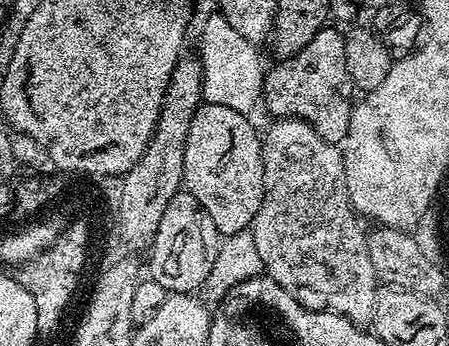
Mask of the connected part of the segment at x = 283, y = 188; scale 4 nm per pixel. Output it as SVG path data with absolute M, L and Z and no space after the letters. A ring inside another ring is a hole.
M280 118L272 123L261 138L263 199L249 227L266 277L281 284L281 288L305 308L328 310L345 316L357 326L370 327L375 321L381 283L375 274L373 260L369 260L368 231L363 230L364 223L351 206L342 149L322 138L308 122L299 118Z

